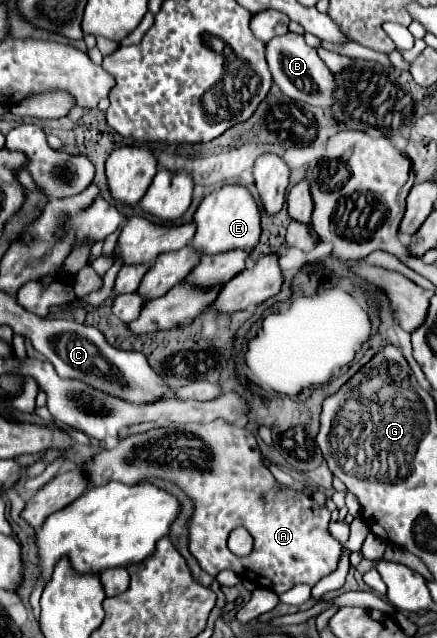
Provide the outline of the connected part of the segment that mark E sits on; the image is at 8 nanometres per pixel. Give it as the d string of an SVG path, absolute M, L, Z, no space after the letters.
M225 185L219 191L207 195L193 215L193 223L197 225L195 237L191 239L191 247L201 255L227 253L241 249L251 253L259 243L261 225L259 225L259 207L251 193L241 185Z

